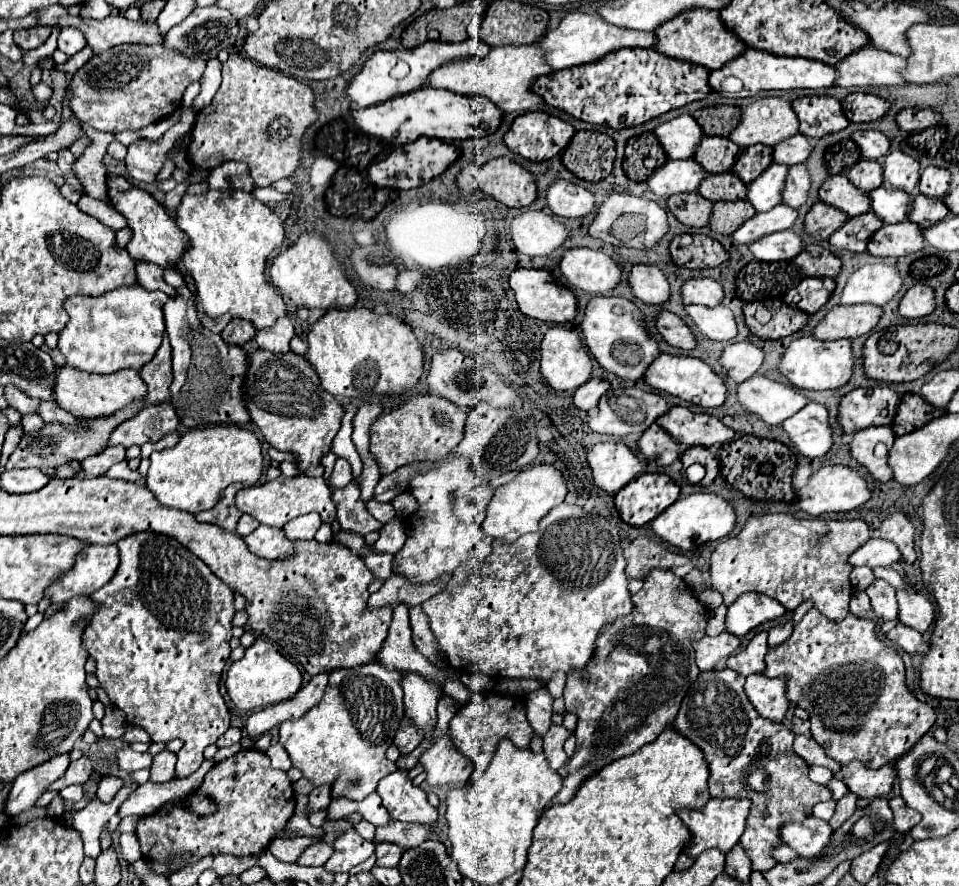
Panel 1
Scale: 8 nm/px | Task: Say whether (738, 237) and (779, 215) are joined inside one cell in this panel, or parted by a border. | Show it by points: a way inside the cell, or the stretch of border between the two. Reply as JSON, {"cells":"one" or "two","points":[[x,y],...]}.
{"cells":"one","points":[[760,220]]}

